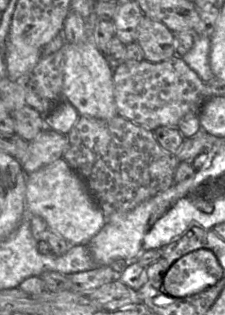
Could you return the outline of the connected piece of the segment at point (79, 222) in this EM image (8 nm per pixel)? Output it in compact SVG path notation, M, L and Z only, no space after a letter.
M64 158L26 175L25 202L30 216L42 217L47 222L48 229L57 232L69 245L87 245L106 222L85 182Z

